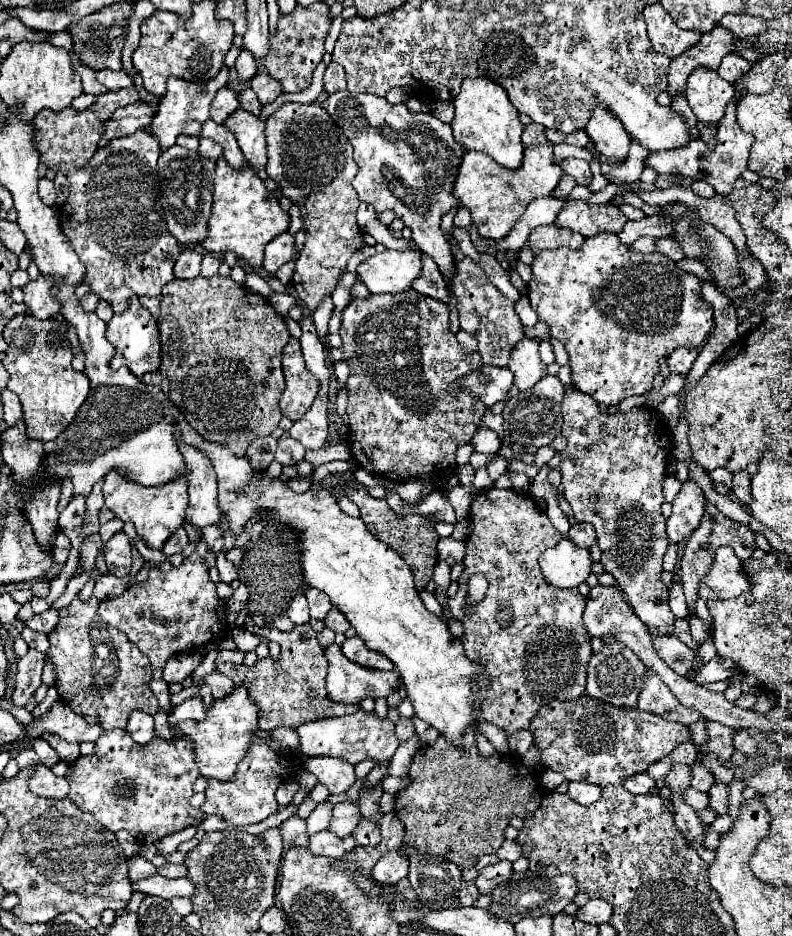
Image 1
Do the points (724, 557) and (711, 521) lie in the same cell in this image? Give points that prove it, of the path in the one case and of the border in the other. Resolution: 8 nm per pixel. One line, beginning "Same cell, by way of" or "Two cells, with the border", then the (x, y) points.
Two cells, with the border (699, 598), (700, 582), (709, 573), (714, 563), (716, 550), (719, 547), (732, 547), (735, 550), (735, 555), (744, 559)

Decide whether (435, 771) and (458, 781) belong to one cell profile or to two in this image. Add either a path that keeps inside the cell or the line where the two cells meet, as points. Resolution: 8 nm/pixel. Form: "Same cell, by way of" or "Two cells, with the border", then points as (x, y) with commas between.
Same cell, by way of (448, 776)

